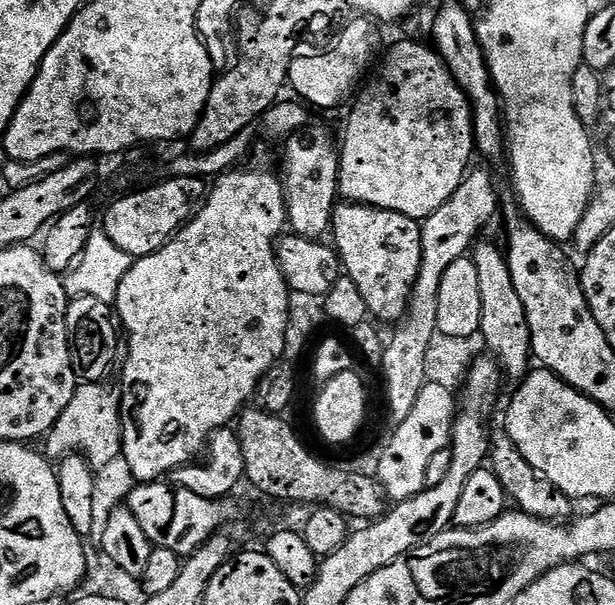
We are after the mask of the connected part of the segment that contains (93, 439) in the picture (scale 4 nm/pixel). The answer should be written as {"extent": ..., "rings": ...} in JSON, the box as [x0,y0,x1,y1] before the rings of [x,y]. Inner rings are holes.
{"extent":[46,382,122,469],"rings":[[[84,382],[79,385],[70,398],[70,406],[62,410],[62,418],[52,427],[46,437],[47,455],[63,458],[72,453],[80,453],[93,469],[107,469],[114,459],[122,456],[122,414],[120,413],[120,394],[108,382]],[[56,456],[56,457],[55,457]]]}

